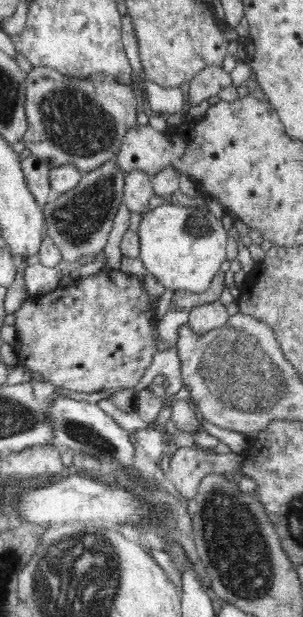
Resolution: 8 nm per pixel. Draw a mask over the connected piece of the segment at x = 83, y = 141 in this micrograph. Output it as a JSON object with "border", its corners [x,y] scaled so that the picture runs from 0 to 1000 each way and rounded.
{"border":[[[112,107],[83,125],[86,238],[165,271],[241,266],[290,279],[386,251],[403,219],[439,206],[459,170],[439,136],[389,135],[330,117],[284,126],[215,123],[158,107]]]}

